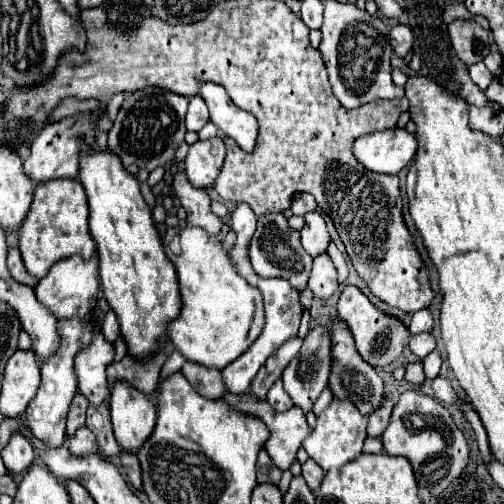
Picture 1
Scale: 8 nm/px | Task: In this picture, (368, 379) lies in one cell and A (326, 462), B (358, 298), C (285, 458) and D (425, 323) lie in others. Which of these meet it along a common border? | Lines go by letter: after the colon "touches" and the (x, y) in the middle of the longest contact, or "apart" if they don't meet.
A: touches (351, 403)
B: touches (356, 347)
C: apart
D: apart

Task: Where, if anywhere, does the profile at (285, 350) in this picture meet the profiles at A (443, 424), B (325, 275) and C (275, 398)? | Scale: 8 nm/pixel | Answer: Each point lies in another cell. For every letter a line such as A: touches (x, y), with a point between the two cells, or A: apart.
A: apart
B: apart
C: touches (270, 387)

